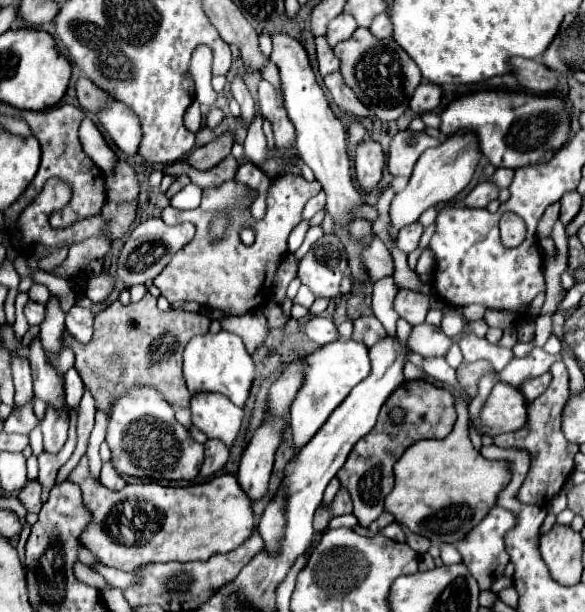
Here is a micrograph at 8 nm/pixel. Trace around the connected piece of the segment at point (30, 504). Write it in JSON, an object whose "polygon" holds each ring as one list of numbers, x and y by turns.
{"polygon":[[37,479,27,481,27,485,21,489,19,499,23,501,23,505,27,507,29,513,39,513,41,509,41,485]]}

